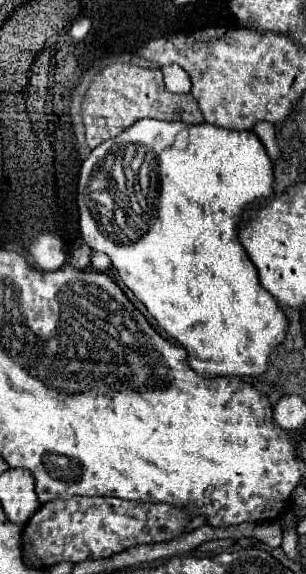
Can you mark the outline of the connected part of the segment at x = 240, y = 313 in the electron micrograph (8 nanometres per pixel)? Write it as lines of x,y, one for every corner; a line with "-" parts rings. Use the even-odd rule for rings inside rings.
141,118
133,126
129,126
123,134
109,138
107,142
101,142
97,148
91,150
91,154
83,160
79,178
77,178
77,210
79,210
79,230
81,238
97,252
105,252
111,258
113,268
119,272
123,284
135,294
135,298
147,308
147,312
157,320
159,328
163,328
169,336
173,336
183,348
189,352
189,362
199,374
209,376
253,376
263,374
267,370
267,356
275,344
279,344
285,336
285,316
277,308
275,298
259,284
257,268
247,256
245,248
239,242
239,226
243,222
245,212
259,210
259,206
269,204
275,196
273,192
273,160
267,156
265,146
261,144
259,136
253,130
223,130
221,126
211,126
207,122
201,122
199,126
191,126
185,122
163,122
155,118
-
125,164
129,164
129,170
135,170
135,192
127,192
125,188
125,174
123,180
117,182
117,178
111,174
113,170
125,170
-
93,176
103,176
105,186
101,192
91,192
89,182

